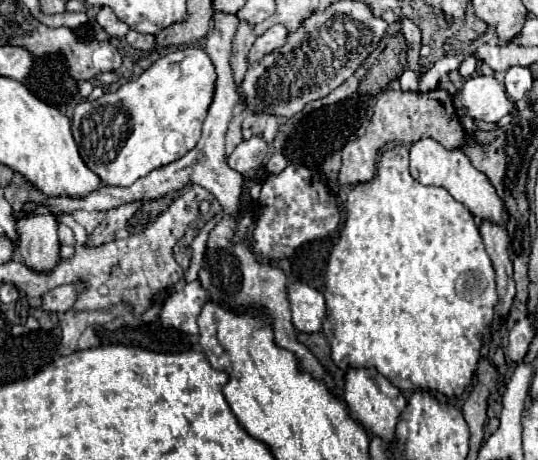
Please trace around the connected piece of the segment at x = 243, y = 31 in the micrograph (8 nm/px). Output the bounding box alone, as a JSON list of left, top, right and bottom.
[232,21,254,85]

